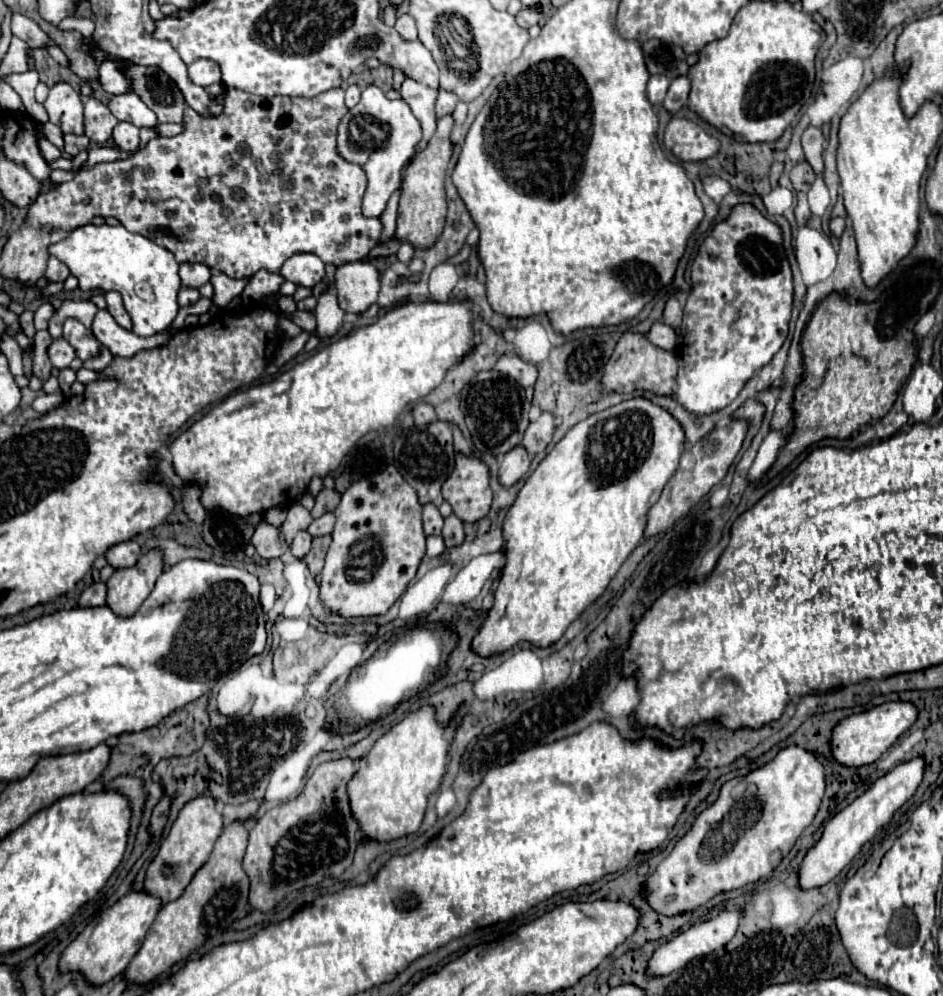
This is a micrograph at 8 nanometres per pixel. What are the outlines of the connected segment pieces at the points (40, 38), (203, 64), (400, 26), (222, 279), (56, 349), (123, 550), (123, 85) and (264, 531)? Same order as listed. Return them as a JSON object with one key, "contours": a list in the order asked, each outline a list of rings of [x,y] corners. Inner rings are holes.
{"contours":[[[[12,14],[12,34],[26,40],[30,48],[36,48],[36,46],[46,46],[50,44],[52,40],[38,28],[38,24],[22,14]]],[[[200,58],[200,60],[192,62],[188,66],[188,74],[190,74],[190,78],[192,78],[194,84],[204,86],[204,88],[222,82],[220,66],[214,60],[206,60],[206,58]]],[[[408,14],[400,16],[400,18],[396,20],[394,28],[396,28],[396,32],[398,32],[406,42],[412,42],[412,40],[418,38],[418,36],[416,36],[416,24],[414,24],[414,20],[412,20]]],[[[214,272],[212,278],[210,278],[212,286],[214,286],[214,296],[212,296],[212,302],[218,306],[218,308],[226,308],[234,298],[238,298],[242,294],[242,290],[246,288],[246,284],[250,282],[250,278],[230,278],[222,272]]],[[[58,338],[58,340],[54,340],[54,342],[50,344],[48,356],[50,356],[52,366],[56,366],[56,368],[66,368],[66,366],[70,366],[70,362],[74,360],[76,350],[74,350],[74,346],[72,346],[68,340]]],[[[134,540],[122,542],[122,544],[114,544],[114,548],[110,548],[106,552],[106,560],[112,568],[128,568],[134,566],[140,558],[140,546]]],[[[106,62],[99,67],[99,82],[110,94],[122,94],[128,90],[128,82],[124,74],[118,68],[114,68],[114,62]]],[[[264,518],[258,522],[254,530],[252,544],[262,558],[278,558],[288,548],[286,540],[280,536],[280,528],[268,524]]]]}

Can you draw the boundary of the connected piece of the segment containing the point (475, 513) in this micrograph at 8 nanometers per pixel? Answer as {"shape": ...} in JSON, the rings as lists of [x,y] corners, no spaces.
{"shape":[[[456,452],[454,470],[444,480],[442,494],[444,494],[444,500],[450,502],[454,514],[462,522],[476,522],[476,520],[484,518],[490,512],[490,504],[492,504],[492,490],[490,490],[490,472],[488,472],[488,466],[478,456],[474,456],[474,454],[464,456],[462,452]]]}

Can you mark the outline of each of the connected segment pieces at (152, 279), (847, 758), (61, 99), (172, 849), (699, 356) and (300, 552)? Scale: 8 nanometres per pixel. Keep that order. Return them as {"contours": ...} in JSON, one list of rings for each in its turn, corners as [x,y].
{"contours":[[[[86,224],[82,228],[76,228],[62,242],[52,244],[50,254],[70,268],[84,292],[120,292],[124,298],[124,308],[132,318],[132,332],[136,336],[154,336],[174,322],[178,314],[176,294],[182,286],[178,284],[180,264],[170,250],[158,246],[150,238],[128,232],[122,224]]],[[[884,702],[868,712],[852,714],[838,728],[834,728],[834,756],[842,760],[842,764],[850,764],[854,768],[862,764],[876,762],[896,740],[904,734],[918,718],[918,708],[912,702]]],[[[56,84],[46,102],[44,108],[50,116],[50,122],[56,124],[64,134],[84,134],[84,110],[80,94],[68,86],[68,84]]],[[[198,796],[198,798],[190,800],[180,810],[176,822],[170,828],[170,834],[166,836],[156,858],[148,866],[144,890],[158,896],[164,904],[168,904],[170,900],[176,900],[184,892],[186,884],[192,880],[194,872],[208,860],[222,828],[224,828],[224,820],[222,820],[222,814],[216,808],[216,800],[212,796]]],[[[746,202],[746,204],[736,204],[732,208],[732,212],[726,216],[726,220],[714,224],[714,228],[710,230],[710,234],[702,240],[700,250],[692,262],[692,270],[690,270],[690,280],[692,280],[692,290],[688,294],[686,306],[684,306],[684,318],[682,318],[682,326],[676,332],[676,348],[674,348],[674,356],[678,362],[678,376],[676,376],[676,396],[678,402],[690,410],[692,414],[712,414],[716,410],[722,410],[724,406],[728,406],[738,392],[742,390],[742,386],[746,384],[746,380],[752,378],[756,368],[766,366],[772,356],[782,348],[786,336],[788,336],[788,322],[790,322],[790,314],[792,314],[792,304],[794,304],[794,286],[792,286],[792,270],[790,270],[790,262],[786,258],[784,246],[782,246],[782,230],[776,222],[772,222],[770,218],[766,218],[754,204]]],[[[300,530],[300,532],[294,536],[292,544],[290,544],[292,554],[294,554],[296,558],[304,558],[304,554],[310,550],[310,542],[312,542],[312,536],[310,536],[306,530]]]]}

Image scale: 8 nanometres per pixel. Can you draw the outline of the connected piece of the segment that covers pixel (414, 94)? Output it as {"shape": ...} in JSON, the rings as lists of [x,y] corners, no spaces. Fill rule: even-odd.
{"shape":[[[406,78],[402,88],[400,88],[400,94],[410,104],[414,116],[420,120],[422,130],[424,130],[424,138],[416,148],[416,152],[418,152],[428,144],[428,140],[430,140],[430,136],[434,134],[434,128],[436,128],[436,116],[434,116],[436,90],[430,88],[430,86],[424,86],[424,84],[420,84],[412,78]]]}

